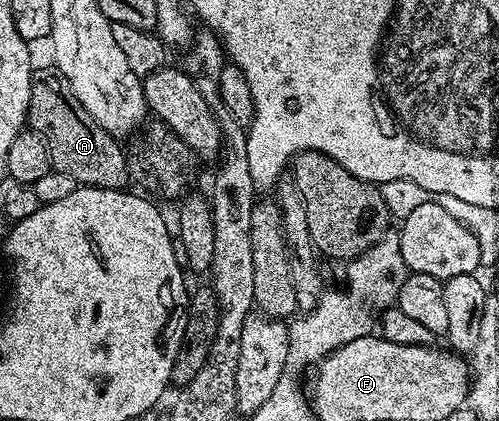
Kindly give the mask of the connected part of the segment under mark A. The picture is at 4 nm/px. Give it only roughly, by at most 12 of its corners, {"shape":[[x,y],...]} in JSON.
{"shape":[[54,69],[32,76],[26,125],[51,169],[122,190],[127,160]]}

